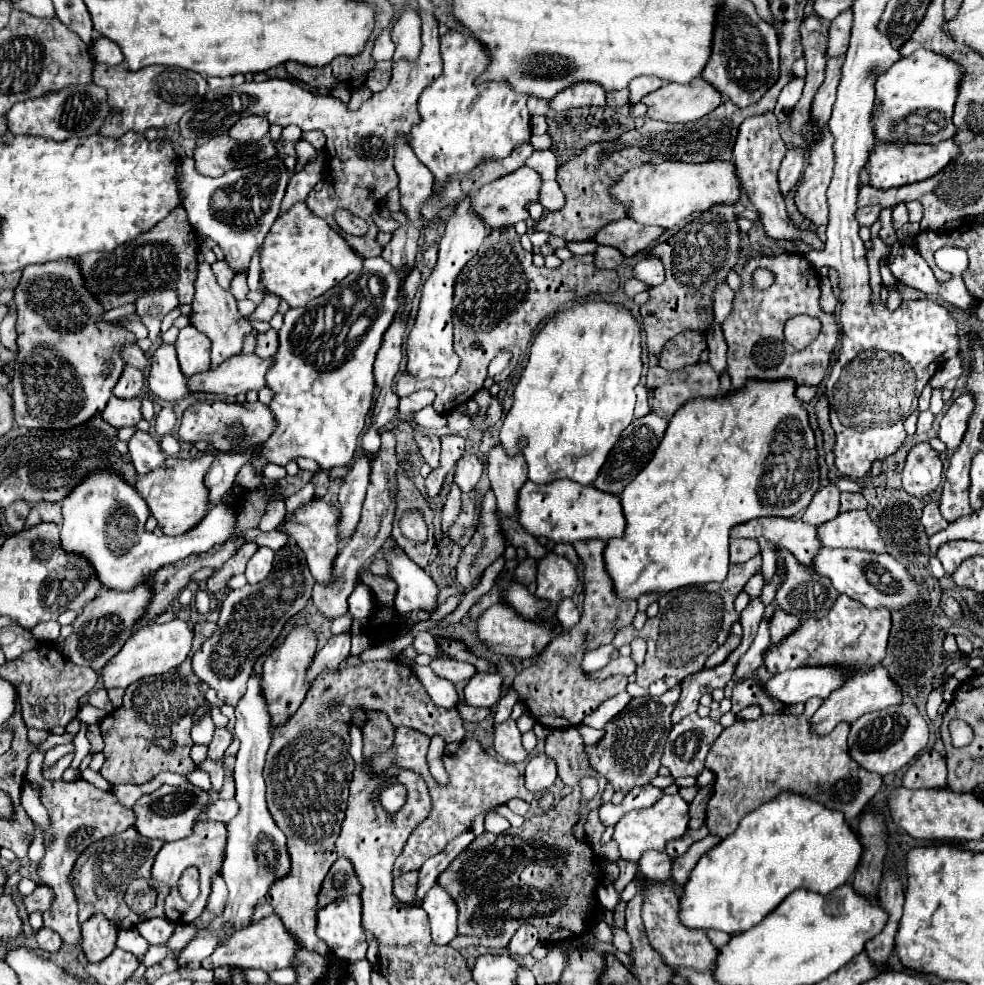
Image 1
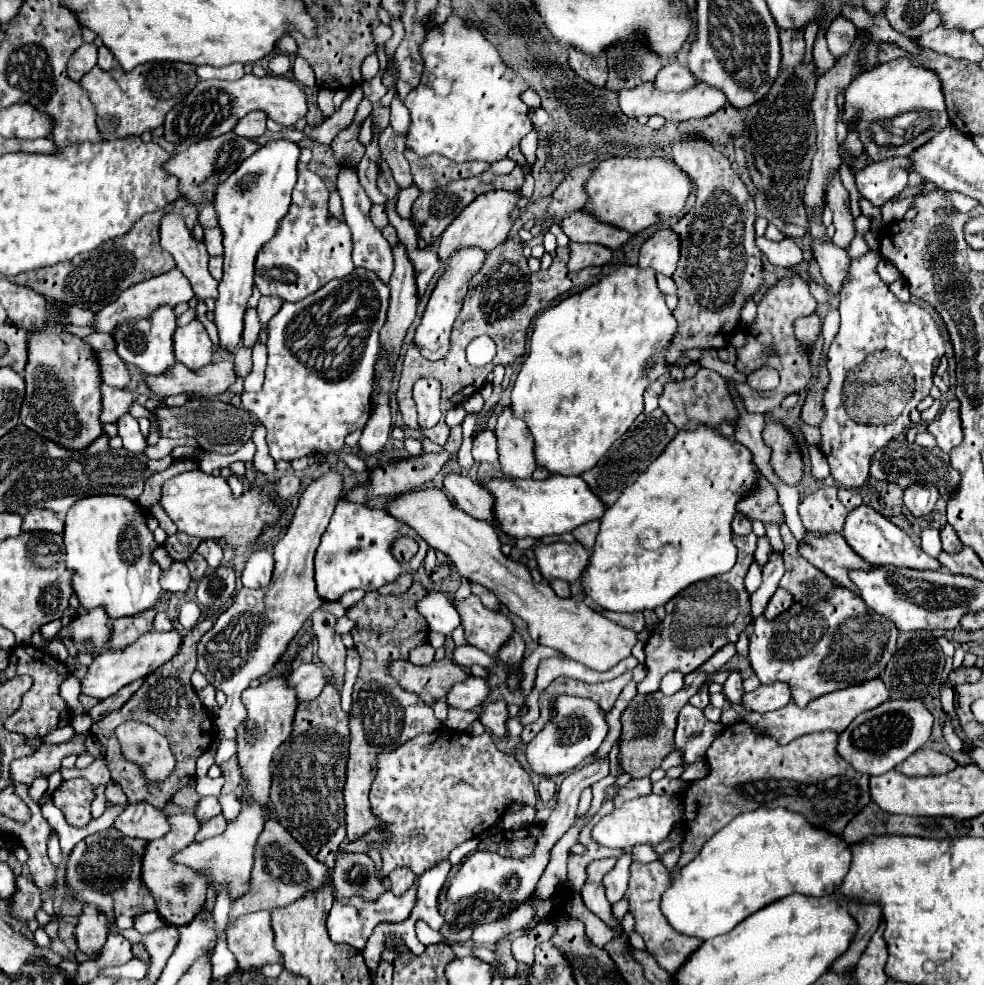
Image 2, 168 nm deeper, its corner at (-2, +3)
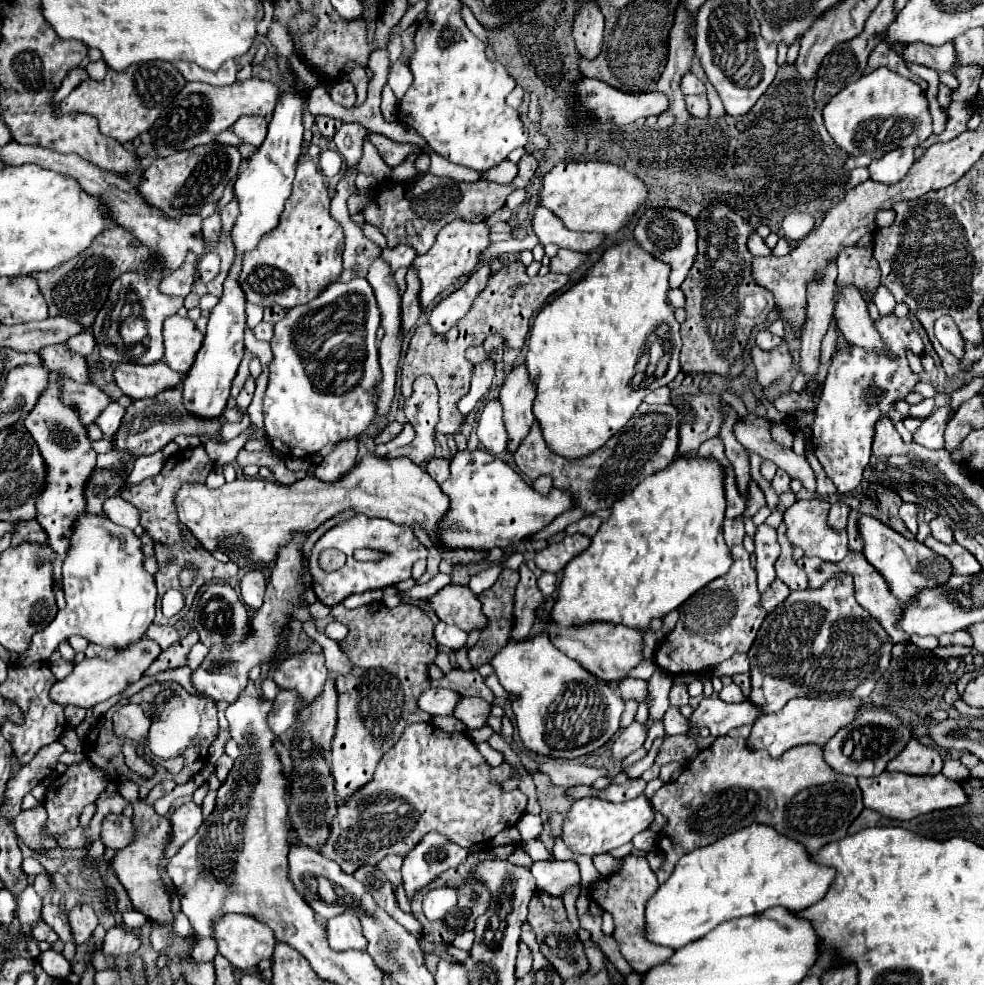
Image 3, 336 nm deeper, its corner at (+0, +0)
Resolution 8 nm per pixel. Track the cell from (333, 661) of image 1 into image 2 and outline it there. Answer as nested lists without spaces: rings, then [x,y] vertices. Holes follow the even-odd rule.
[[[308,662],[300,664],[298,670],[294,668],[288,682],[298,690],[300,702],[306,702],[314,700],[322,692],[322,688],[328,684],[328,676],[324,676],[324,668],[320,668],[314,662]]]

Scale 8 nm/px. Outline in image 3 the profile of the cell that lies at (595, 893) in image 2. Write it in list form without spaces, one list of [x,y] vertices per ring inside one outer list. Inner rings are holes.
[[[536,861],[532,875],[538,883],[538,891],[560,897],[566,887],[580,883],[580,869],[576,861]]]

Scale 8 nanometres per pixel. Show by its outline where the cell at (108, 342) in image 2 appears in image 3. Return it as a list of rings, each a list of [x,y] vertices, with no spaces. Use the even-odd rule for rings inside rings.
[[[84,331],[82,335],[74,335],[66,341],[66,345],[70,347],[70,351],[78,353],[78,355],[90,355],[92,349],[94,349],[94,337],[90,331]]]

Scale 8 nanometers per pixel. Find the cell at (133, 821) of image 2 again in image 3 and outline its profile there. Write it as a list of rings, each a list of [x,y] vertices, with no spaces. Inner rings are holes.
[[[106,815],[102,821],[100,839],[106,849],[122,849],[134,839],[132,819],[126,815]]]

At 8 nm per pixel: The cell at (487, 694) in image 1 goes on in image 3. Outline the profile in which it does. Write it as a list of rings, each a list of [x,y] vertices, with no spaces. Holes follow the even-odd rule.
[[[430,687],[418,697],[418,709],[426,711],[430,715],[452,715],[456,703],[458,703],[458,693],[450,689],[438,689]]]

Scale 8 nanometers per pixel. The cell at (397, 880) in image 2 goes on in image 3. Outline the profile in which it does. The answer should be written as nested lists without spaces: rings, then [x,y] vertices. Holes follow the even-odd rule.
[[[386,855],[378,865],[376,865],[390,881],[394,887],[398,887],[402,883],[400,877],[400,867],[402,867],[402,857],[400,855]]]

